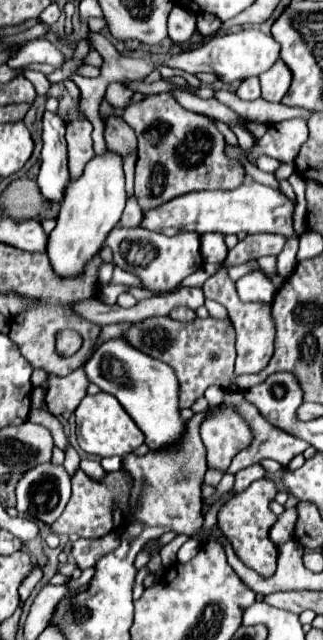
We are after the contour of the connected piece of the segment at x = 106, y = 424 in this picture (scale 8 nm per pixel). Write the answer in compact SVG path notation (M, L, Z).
M101 391L97 395L87 395L74 414L77 423L77 443L85 453L99 457L113 457L113 455L123 457L133 453L145 441L141 429L131 421L131 417L121 407L121 403L109 393Z

